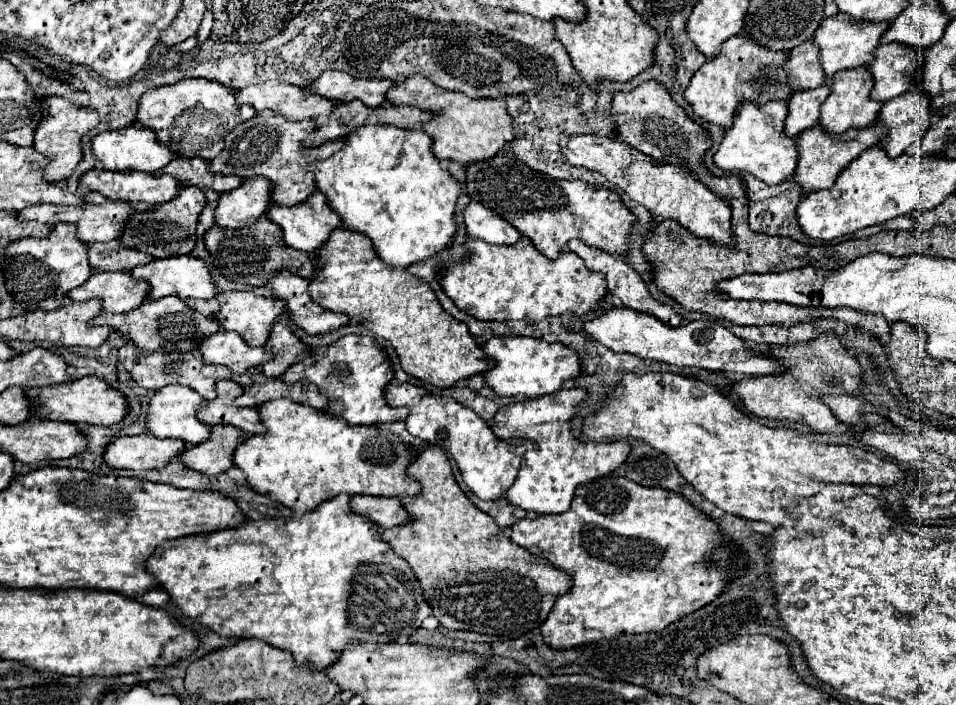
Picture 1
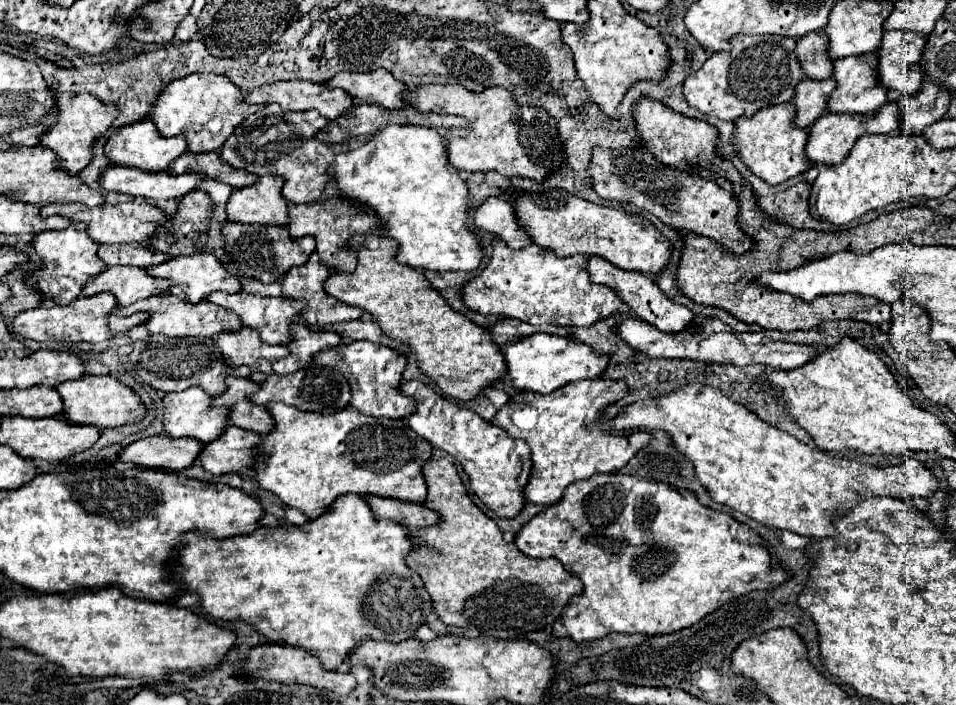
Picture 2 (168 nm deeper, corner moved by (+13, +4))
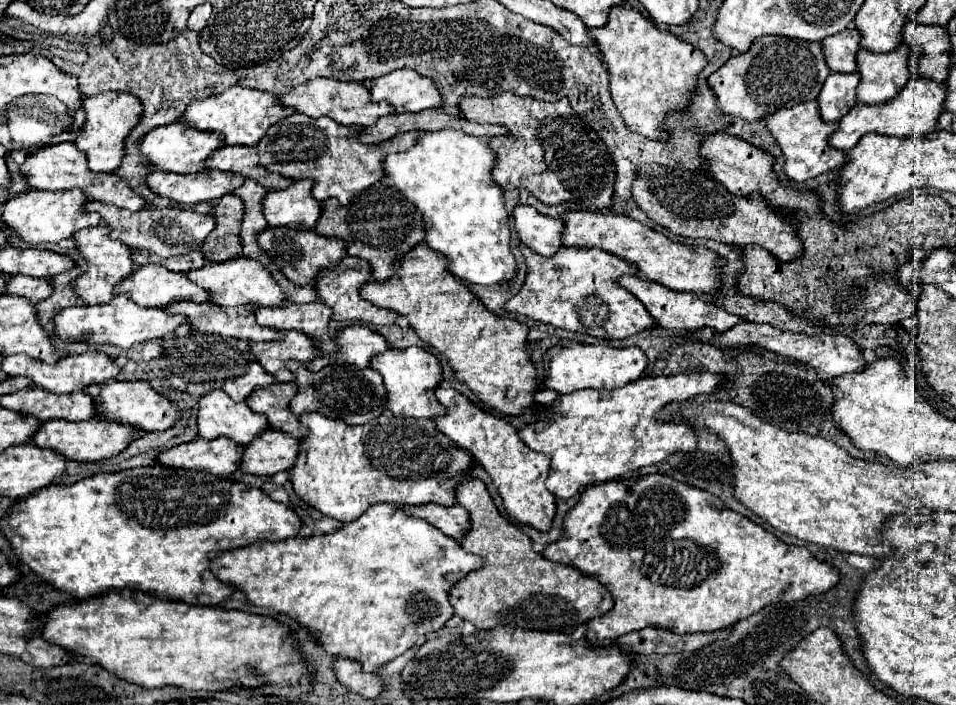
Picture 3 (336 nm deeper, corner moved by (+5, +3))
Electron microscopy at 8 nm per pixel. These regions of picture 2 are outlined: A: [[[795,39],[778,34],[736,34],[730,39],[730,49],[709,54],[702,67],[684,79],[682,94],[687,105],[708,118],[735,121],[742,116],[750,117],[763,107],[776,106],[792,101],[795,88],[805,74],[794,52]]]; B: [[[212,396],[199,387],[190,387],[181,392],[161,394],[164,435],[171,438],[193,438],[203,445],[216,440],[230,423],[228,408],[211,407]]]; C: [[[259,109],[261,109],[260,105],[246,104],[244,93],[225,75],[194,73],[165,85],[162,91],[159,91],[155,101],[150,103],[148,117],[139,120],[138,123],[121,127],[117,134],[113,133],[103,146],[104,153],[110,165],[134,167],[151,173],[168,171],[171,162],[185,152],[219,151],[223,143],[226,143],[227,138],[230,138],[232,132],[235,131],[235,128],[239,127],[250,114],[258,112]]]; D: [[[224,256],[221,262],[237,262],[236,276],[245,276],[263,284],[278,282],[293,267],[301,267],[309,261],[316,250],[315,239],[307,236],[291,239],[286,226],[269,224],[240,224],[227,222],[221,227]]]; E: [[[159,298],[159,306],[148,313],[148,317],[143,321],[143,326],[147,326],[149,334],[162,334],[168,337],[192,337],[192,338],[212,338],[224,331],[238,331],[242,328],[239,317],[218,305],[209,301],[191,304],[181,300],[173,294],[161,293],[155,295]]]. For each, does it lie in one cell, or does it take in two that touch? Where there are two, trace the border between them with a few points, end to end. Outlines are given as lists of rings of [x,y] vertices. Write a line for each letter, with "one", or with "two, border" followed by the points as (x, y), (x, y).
A: one
B: one
C: two, border (147, 117), (163, 136), (173, 136), (181, 133), (186, 142), (187, 151)
D: one
E: one

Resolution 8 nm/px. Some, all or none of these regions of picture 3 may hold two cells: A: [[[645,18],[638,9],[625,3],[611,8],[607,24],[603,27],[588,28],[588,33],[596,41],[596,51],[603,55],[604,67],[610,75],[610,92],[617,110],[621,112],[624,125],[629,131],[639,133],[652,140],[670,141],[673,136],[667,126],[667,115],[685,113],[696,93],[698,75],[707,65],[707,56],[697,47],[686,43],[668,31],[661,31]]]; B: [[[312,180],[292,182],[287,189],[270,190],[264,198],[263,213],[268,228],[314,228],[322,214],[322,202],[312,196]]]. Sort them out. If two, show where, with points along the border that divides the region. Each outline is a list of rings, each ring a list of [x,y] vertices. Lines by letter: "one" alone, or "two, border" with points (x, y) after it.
A: one
B: one

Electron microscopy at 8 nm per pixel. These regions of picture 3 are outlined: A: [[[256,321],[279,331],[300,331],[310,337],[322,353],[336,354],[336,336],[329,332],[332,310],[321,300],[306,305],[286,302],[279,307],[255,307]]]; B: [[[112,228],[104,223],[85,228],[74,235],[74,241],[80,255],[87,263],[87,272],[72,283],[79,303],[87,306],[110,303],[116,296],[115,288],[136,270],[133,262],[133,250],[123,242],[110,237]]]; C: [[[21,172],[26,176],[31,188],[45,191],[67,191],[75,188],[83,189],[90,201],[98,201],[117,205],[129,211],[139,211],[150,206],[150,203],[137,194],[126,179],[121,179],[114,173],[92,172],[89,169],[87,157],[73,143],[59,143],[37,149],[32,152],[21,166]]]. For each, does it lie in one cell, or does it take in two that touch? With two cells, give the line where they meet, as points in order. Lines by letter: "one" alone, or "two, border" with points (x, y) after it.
A: one
B: one
C: one

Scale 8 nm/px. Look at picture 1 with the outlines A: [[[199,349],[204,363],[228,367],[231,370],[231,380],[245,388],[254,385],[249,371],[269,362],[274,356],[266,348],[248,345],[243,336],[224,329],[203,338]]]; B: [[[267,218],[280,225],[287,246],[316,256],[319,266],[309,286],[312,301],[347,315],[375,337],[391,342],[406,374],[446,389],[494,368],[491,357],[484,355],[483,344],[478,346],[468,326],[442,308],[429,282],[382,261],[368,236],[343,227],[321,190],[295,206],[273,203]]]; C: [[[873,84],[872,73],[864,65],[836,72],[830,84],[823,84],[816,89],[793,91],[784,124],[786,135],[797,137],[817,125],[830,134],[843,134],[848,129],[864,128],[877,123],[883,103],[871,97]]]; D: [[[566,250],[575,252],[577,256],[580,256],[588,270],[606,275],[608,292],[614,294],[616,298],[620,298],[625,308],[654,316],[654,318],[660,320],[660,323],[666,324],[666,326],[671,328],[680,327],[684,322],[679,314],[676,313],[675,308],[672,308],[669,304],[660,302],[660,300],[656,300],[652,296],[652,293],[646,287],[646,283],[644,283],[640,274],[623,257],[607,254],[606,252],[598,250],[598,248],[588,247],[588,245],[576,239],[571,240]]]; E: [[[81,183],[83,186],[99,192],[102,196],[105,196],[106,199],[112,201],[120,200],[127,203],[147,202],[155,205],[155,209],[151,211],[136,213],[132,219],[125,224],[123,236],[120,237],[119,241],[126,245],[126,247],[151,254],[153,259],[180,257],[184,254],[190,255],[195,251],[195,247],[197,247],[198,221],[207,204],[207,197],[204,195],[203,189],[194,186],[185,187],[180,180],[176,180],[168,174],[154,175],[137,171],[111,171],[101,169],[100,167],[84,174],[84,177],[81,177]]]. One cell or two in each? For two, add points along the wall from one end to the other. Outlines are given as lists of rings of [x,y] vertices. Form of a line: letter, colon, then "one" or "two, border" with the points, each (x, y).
A: one
B: two, border (342, 227), (340, 226), (331, 232), (316, 255)
C: two, border (830, 84), (829, 93), (820, 106), (819, 124)
D: one
E: two, border (184, 186), (174, 198), (155, 205)

